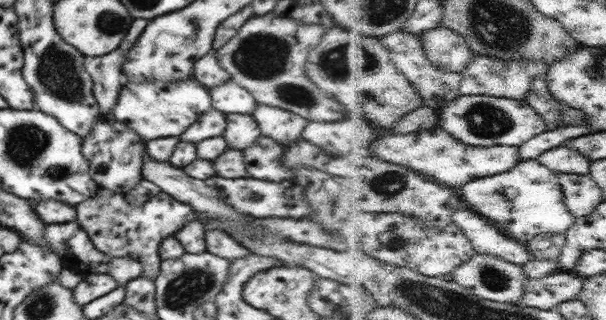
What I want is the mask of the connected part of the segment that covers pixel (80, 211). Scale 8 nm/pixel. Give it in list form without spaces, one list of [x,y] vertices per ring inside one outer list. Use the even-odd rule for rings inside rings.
[[[107,188],[99,190],[89,199],[75,206],[77,215],[76,222],[89,234],[89,239],[95,244],[99,251],[109,254],[111,257],[133,258],[141,262],[143,273],[141,276],[147,276],[155,281],[161,265],[159,257],[159,246],[161,242],[175,235],[181,229],[181,226],[193,220],[201,220],[205,231],[221,230],[231,235],[223,221],[219,219],[209,219],[209,215],[194,211],[191,205],[181,203],[174,197],[163,192],[156,196],[149,197],[143,204],[133,206],[125,200],[123,193],[113,192]]]

